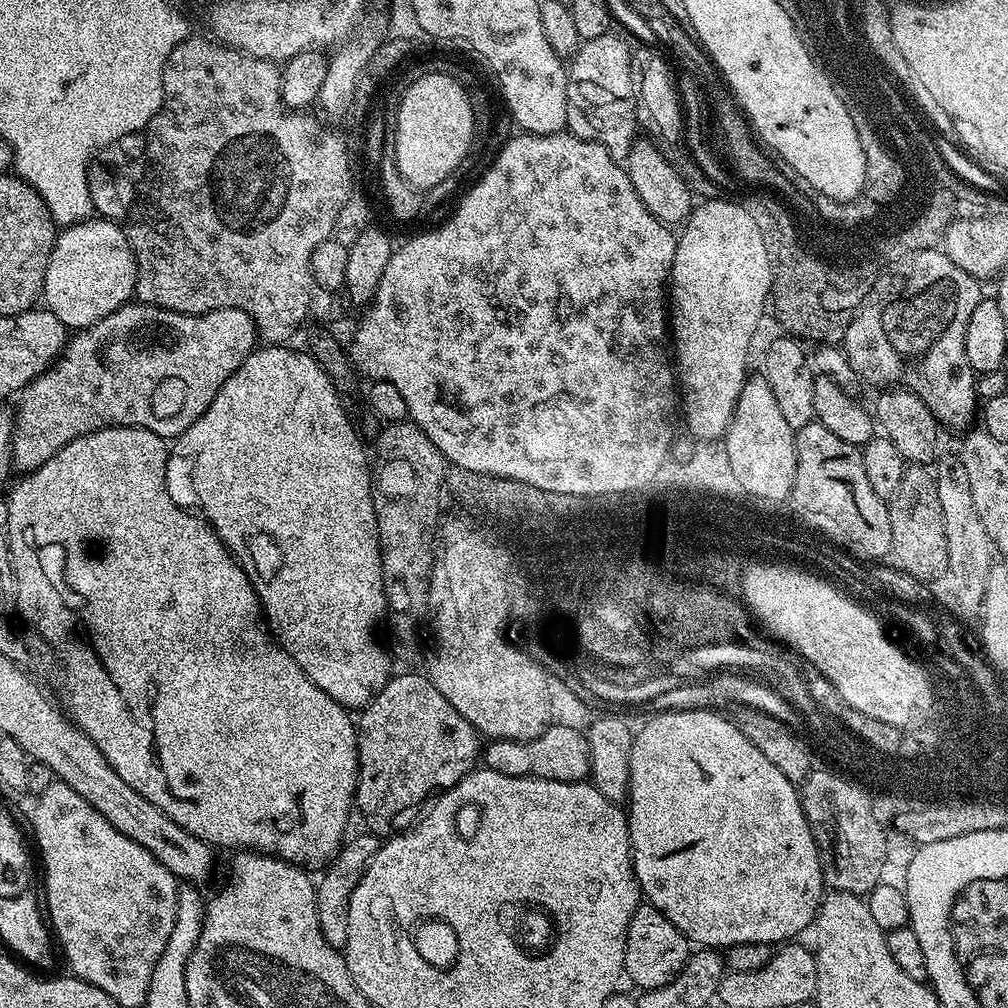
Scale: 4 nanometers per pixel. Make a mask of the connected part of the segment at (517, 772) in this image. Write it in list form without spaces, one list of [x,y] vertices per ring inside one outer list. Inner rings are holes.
[[[550,725],[542,735],[533,740],[493,739],[491,742],[485,743],[482,748],[483,767],[498,770],[498,774],[510,774],[511,776],[537,776],[558,782],[587,781],[589,779],[588,766],[590,762],[588,738],[579,727],[571,729],[568,726]]]

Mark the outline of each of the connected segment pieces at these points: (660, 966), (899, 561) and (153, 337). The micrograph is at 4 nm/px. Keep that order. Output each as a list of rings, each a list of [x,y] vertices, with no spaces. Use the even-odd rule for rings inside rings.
[[[647,902],[641,903],[634,910],[634,918],[630,918],[626,950],[624,951],[623,975],[637,984],[637,989],[666,986],[679,972],[689,967],[688,948],[690,941],[663,916],[658,909]]]
[[[909,465],[903,474],[902,485],[889,501],[888,513],[890,514],[891,528],[891,555],[897,567],[904,572],[907,577],[934,576],[940,568],[944,568],[946,562],[946,548],[944,548],[944,536],[942,531],[945,527],[940,515],[942,506],[939,505],[936,479],[933,473],[923,465]]]
[[[123,304],[114,314],[94,322],[89,328],[79,329],[65,344],[60,359],[19,393],[20,405],[14,408],[12,468],[20,474],[38,470],[38,466],[50,462],[50,458],[54,458],[62,446],[74,442],[74,438],[103,428],[145,428],[165,438],[178,437],[202,418],[226,378],[230,378],[257,347],[256,324],[246,310],[223,308],[187,316],[155,308],[153,304]]]

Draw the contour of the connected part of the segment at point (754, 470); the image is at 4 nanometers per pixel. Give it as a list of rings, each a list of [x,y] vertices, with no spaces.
[[[763,374],[749,375],[748,379],[744,381],[742,386],[742,394],[738,394],[738,402],[734,406],[734,414],[730,418],[728,423],[728,431],[724,433],[724,454],[729,459],[730,467],[735,470],[736,476],[739,476],[740,485],[742,488],[749,488],[752,490],[752,494],[759,493],[760,496],[771,496],[775,498],[781,498],[784,492],[788,491],[788,484],[792,483],[792,476],[796,473],[796,433],[786,422],[778,407],[778,402],[774,399],[774,390],[770,390],[770,382],[766,382],[766,378]]]

